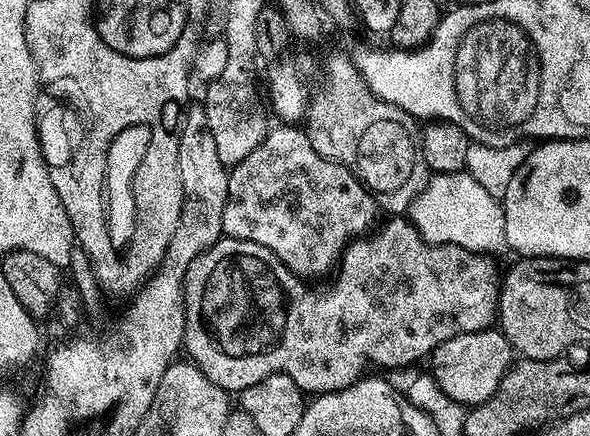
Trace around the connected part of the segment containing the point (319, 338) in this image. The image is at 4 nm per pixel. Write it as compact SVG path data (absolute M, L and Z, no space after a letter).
M396 214L381 226L380 229L377 227L375 230L369 231L367 234L356 238L348 244L342 253L342 259L339 261L338 269L340 268L340 273L329 282L325 288L315 288L315 283L309 282L307 279L301 278L295 272L291 272L288 267L285 266L283 262L280 261L274 254L270 254L270 250L266 250L262 246L258 246L254 242L249 240L239 240L233 236L224 236L215 244L206 249L202 254L198 254L198 258L194 258L194 262L190 262L190 266L186 270L186 278L184 279L184 342L182 345L183 351L186 353L188 351L187 357L196 364L202 371L205 372L206 377L210 382L216 384L220 388L224 388L229 394L239 394L244 391L244 389L254 386L258 382L262 382L262 378L270 378L270 374L286 374L290 378L294 378L294 382L300 387L300 390L304 394L319 394L321 392L341 392L346 386L350 386L354 382L365 379L366 373L369 370L380 370L376 368L388 368L388 370L395 370L400 368L407 368L409 366L419 365L419 360L423 358L431 357L433 350L435 350L438 345L442 342L446 342L450 338L454 338L458 334L470 334L471 332L477 332L483 328L489 327L497 319L498 316L498 301L500 299L500 289L498 287L498 272L492 269L492 264L485 255L477 254L475 252L467 252L465 248L459 248L453 244L429 244L427 240L420 237L420 231L412 225L411 219L405 218L403 215Z

